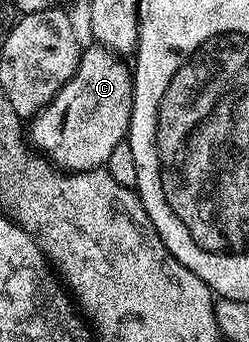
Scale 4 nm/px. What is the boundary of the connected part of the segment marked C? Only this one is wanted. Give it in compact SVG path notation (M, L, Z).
M92 43L89 46L89 49L87 46L81 52L80 62L70 80L56 92L44 109L31 118L26 129L31 144L43 156L47 157L57 169L73 173L104 167L114 147L127 138L132 114L132 69L129 62L127 65L124 62L127 60L121 59L103 45Z

